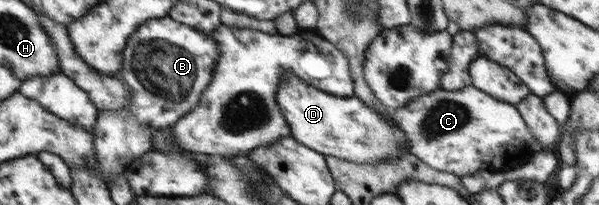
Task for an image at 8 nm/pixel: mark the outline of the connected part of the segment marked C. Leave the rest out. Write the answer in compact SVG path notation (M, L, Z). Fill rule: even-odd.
M472 83L462 88L457 91L438 89L393 111L391 118L406 133L408 151L415 157L437 171L465 177L483 170L503 171L517 167L528 162L532 154L542 150L539 140L527 127L517 106L495 99Z

